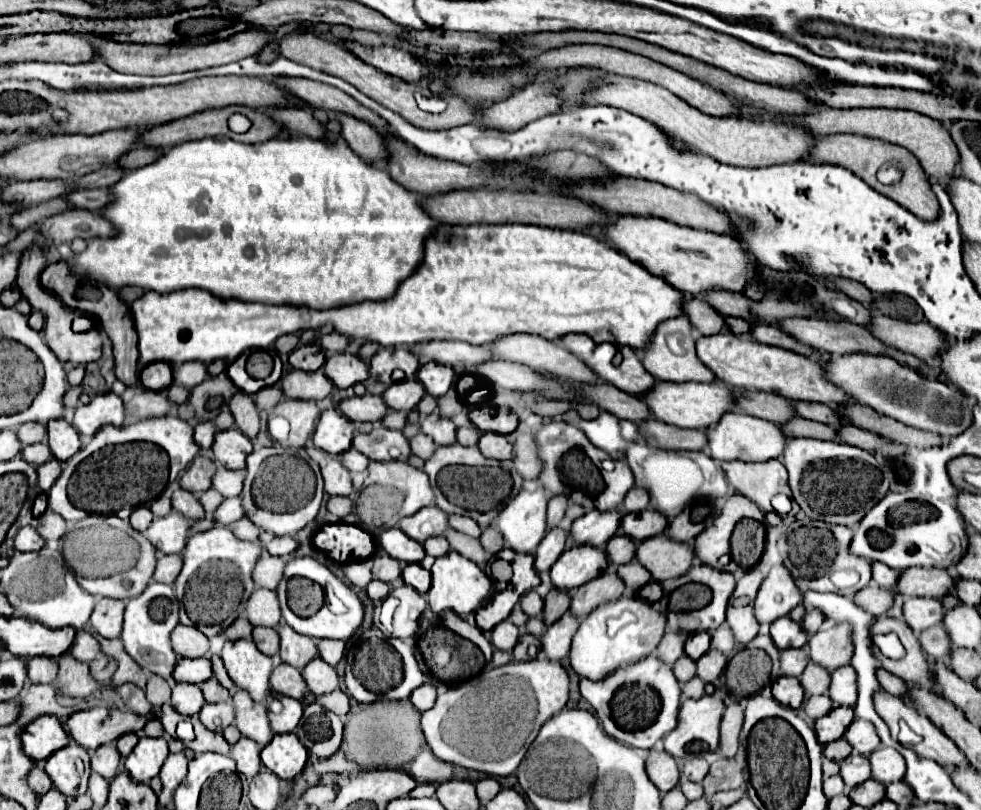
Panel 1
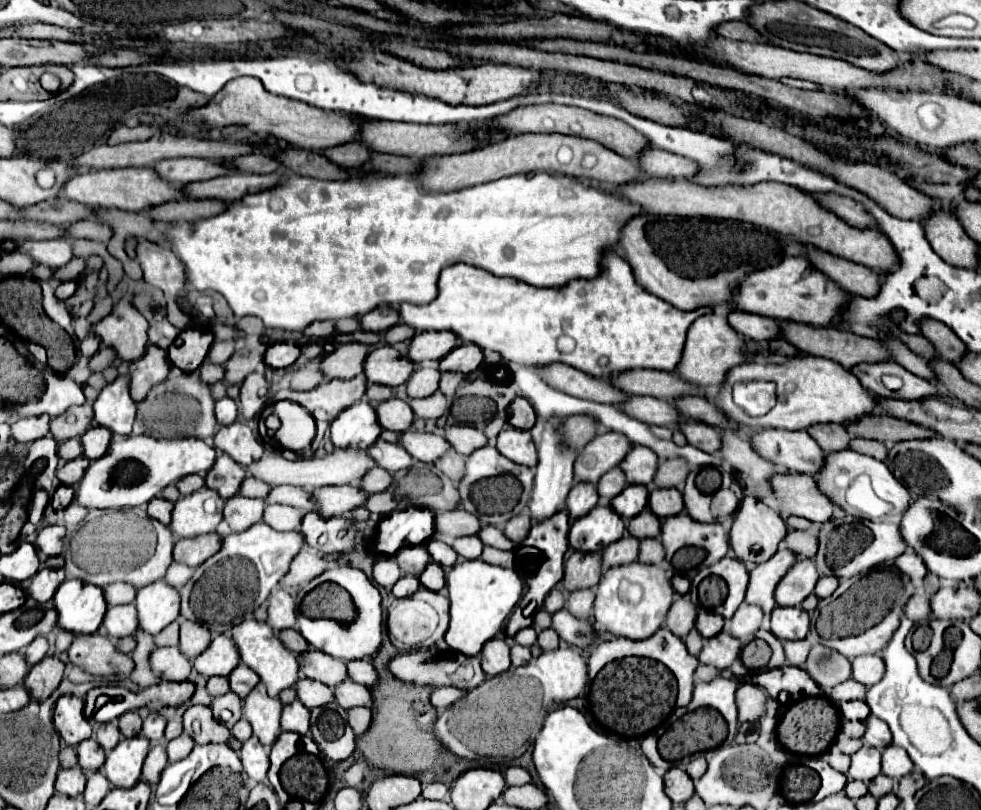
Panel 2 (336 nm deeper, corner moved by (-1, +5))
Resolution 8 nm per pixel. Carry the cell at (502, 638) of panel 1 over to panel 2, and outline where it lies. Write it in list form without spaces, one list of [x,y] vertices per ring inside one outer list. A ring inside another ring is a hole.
[[[526,627],[526,629],[518,631],[518,635],[514,637],[514,641],[516,641],[518,645],[526,645],[526,647],[532,647],[532,645],[536,643],[536,637],[538,637],[538,633],[536,633],[532,627]]]

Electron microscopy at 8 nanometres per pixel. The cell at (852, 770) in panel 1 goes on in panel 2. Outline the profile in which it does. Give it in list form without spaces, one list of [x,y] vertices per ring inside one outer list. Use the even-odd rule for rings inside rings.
[[[864,745],[862,749],[858,749],[852,755],[852,765],[850,765],[848,777],[870,783],[870,779],[874,779],[880,773],[880,757],[882,757],[882,751],[874,749],[870,745]]]

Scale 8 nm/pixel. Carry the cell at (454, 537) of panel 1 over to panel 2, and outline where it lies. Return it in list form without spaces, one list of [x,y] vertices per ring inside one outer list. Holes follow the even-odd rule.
[[[486,545],[480,559],[490,565],[500,565],[500,567],[514,567],[514,553],[512,551],[502,551],[496,547]]]

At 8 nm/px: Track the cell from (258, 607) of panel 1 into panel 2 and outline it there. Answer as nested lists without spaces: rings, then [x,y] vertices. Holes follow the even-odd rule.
[[[274,589],[268,599],[268,623],[274,631],[294,629],[296,627],[296,601],[290,593],[282,589]]]

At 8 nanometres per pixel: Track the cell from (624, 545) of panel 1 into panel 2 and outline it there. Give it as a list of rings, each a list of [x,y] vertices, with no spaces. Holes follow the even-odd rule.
[[[642,511],[640,515],[632,517],[628,523],[628,531],[638,537],[638,539],[646,539],[646,537],[658,537],[660,535],[660,519],[652,515],[652,511]]]

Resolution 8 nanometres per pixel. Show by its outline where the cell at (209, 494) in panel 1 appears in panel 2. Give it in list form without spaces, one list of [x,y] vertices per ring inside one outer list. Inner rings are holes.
[[[246,477],[244,483],[242,483],[242,489],[240,489],[240,495],[244,497],[260,497],[260,499],[266,499],[266,495],[270,493],[272,485],[256,479],[256,477]]]

